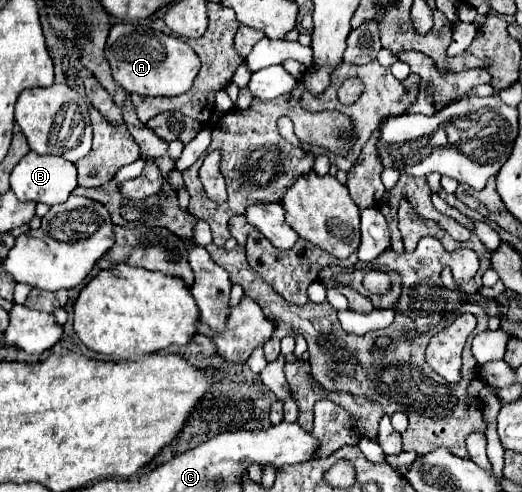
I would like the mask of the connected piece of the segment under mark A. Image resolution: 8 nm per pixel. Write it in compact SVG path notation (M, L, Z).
M120 22L110 28L108 42L106 42L106 60L112 68L114 82L120 84L128 94L136 92L142 96L180 96L190 90L192 80L196 78L196 74L200 70L200 58L184 40L180 40L176 36L168 36L164 32L158 32L150 26L130 24L130 22Z

